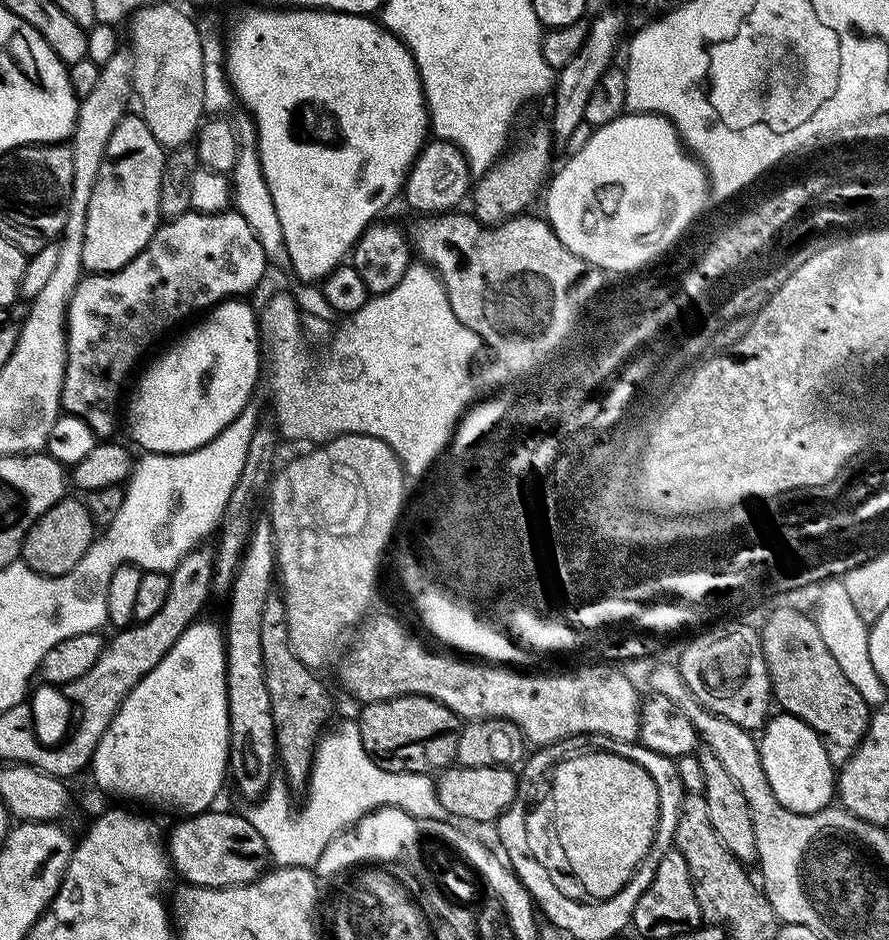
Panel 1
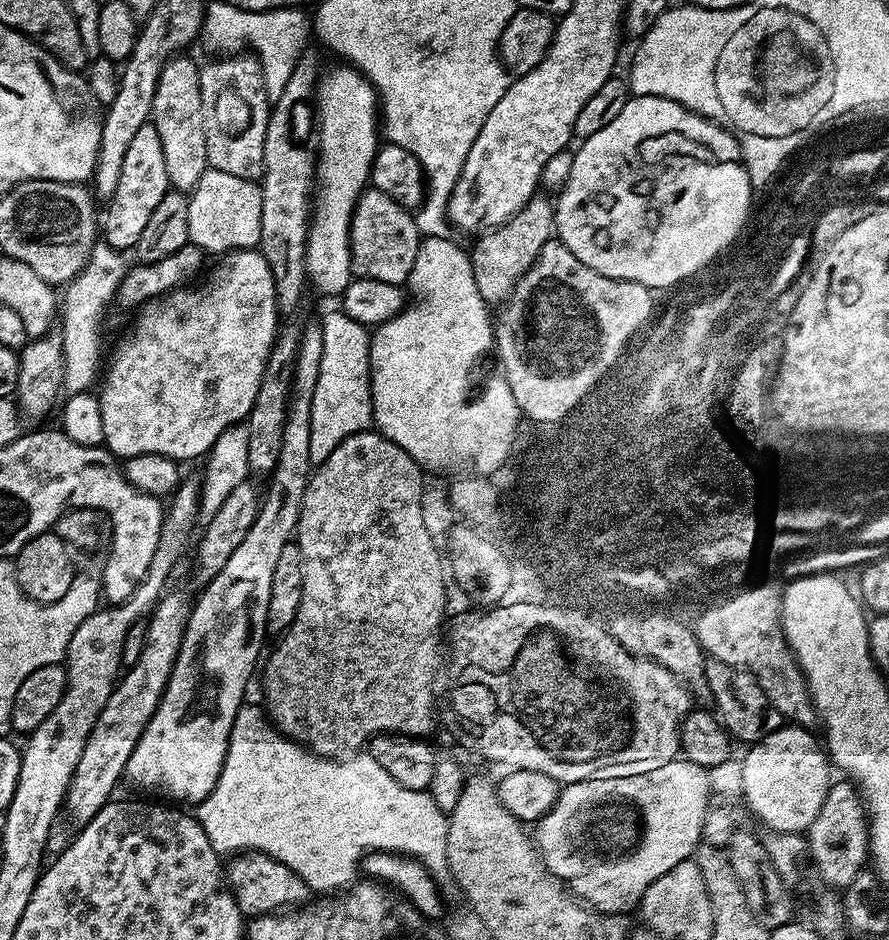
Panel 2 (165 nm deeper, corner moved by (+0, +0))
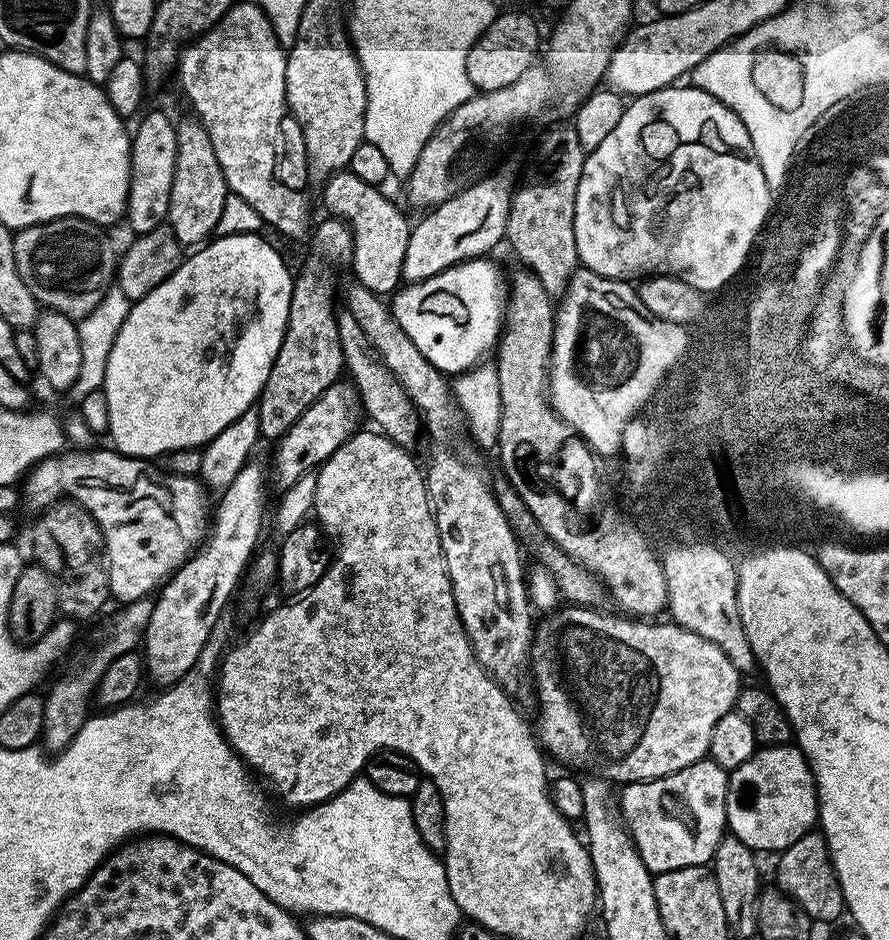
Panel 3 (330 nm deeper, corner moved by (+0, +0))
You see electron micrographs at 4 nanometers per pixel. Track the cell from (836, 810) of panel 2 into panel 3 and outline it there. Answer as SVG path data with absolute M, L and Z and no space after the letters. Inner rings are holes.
M813 830L798 838L794 846L779 853L777 860L780 861L776 864L775 887L789 896L802 910L806 910L806 914L813 922L836 920L840 915L845 915L844 895L828 853L828 842L819 831Z

